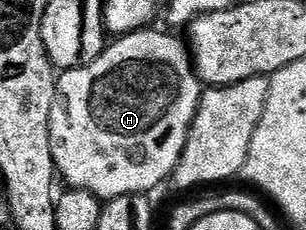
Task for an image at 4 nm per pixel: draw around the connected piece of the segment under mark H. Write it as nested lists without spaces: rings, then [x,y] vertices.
[[[142,29],[132,31],[129,35],[114,38],[101,52],[101,56],[95,61],[91,61],[82,67],[70,67],[62,70],[56,76],[57,92],[51,105],[51,117],[49,118],[49,136],[51,137],[51,153],[53,154],[53,166],[56,174],[66,179],[70,188],[78,187],[87,193],[97,196],[102,201],[108,201],[115,197],[124,195],[139,195],[142,193],[153,193],[153,190],[161,182],[168,180],[172,176],[173,170],[177,167],[179,157],[185,148],[185,142],[189,136],[189,130],[193,124],[193,118],[197,112],[197,107],[201,103],[201,92],[203,84],[197,78],[197,73],[193,69],[193,60],[189,53],[189,48],[184,42],[181,43],[173,35],[164,35],[161,31],[154,29]]]

